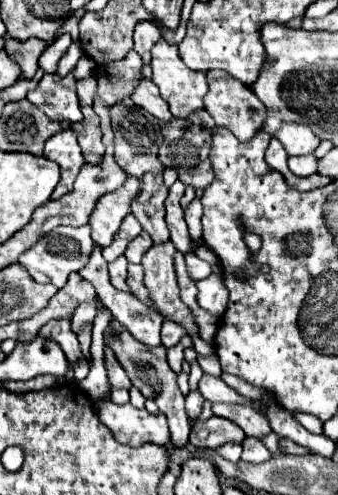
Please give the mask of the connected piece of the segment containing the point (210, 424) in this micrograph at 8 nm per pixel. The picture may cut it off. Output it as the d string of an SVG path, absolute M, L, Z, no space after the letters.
M211 417L203 423L195 423L189 443L195 447L221 447L221 443L243 443L245 431L223 417Z

